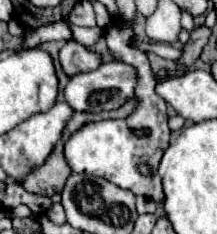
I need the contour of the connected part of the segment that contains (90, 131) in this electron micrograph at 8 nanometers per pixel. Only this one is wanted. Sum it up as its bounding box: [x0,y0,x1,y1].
[64,19,170,203]

